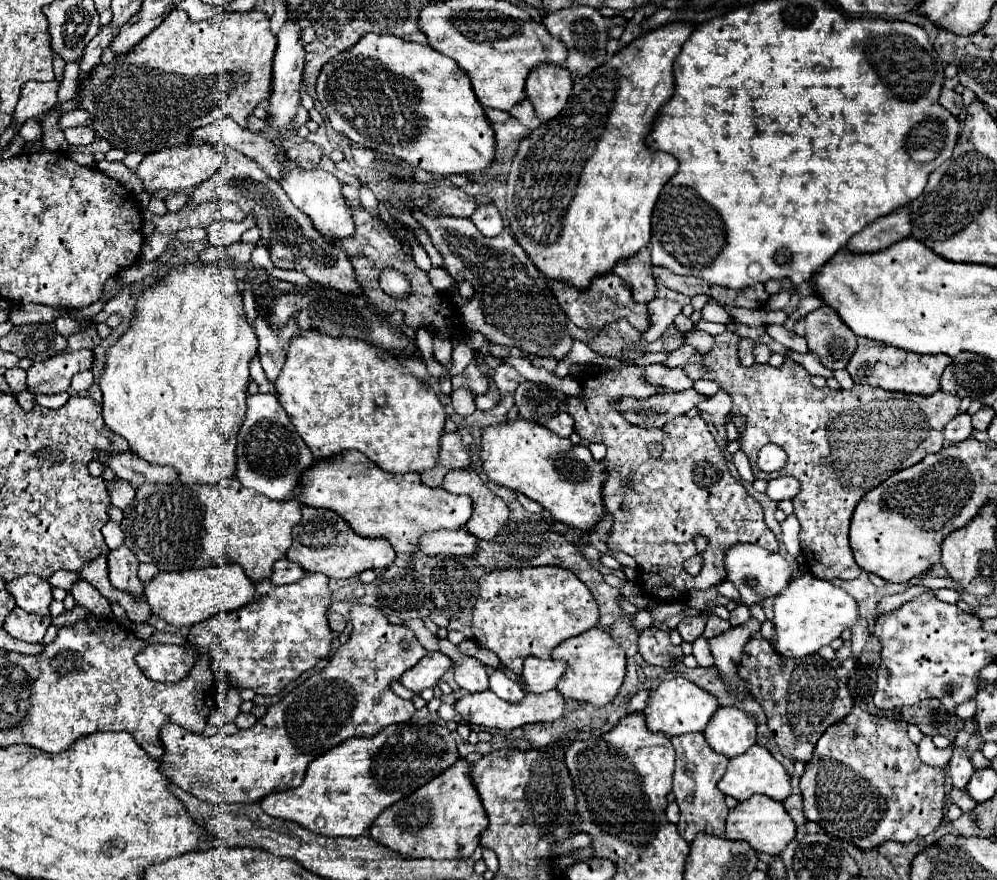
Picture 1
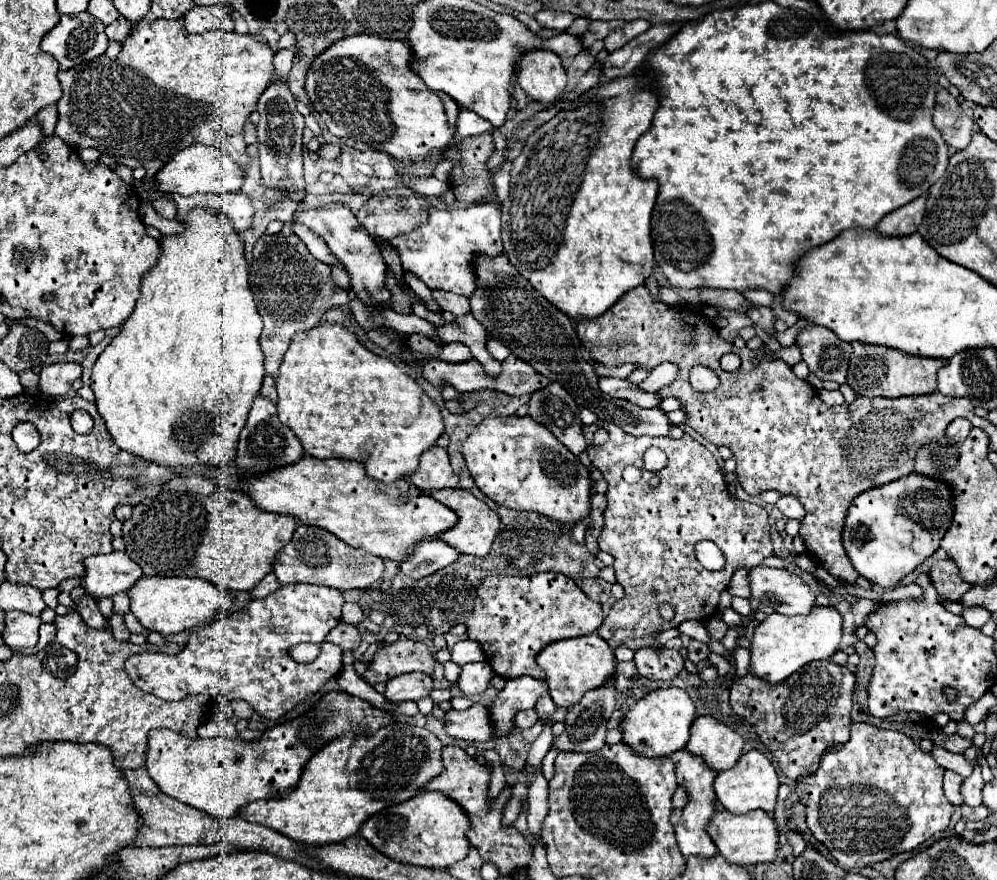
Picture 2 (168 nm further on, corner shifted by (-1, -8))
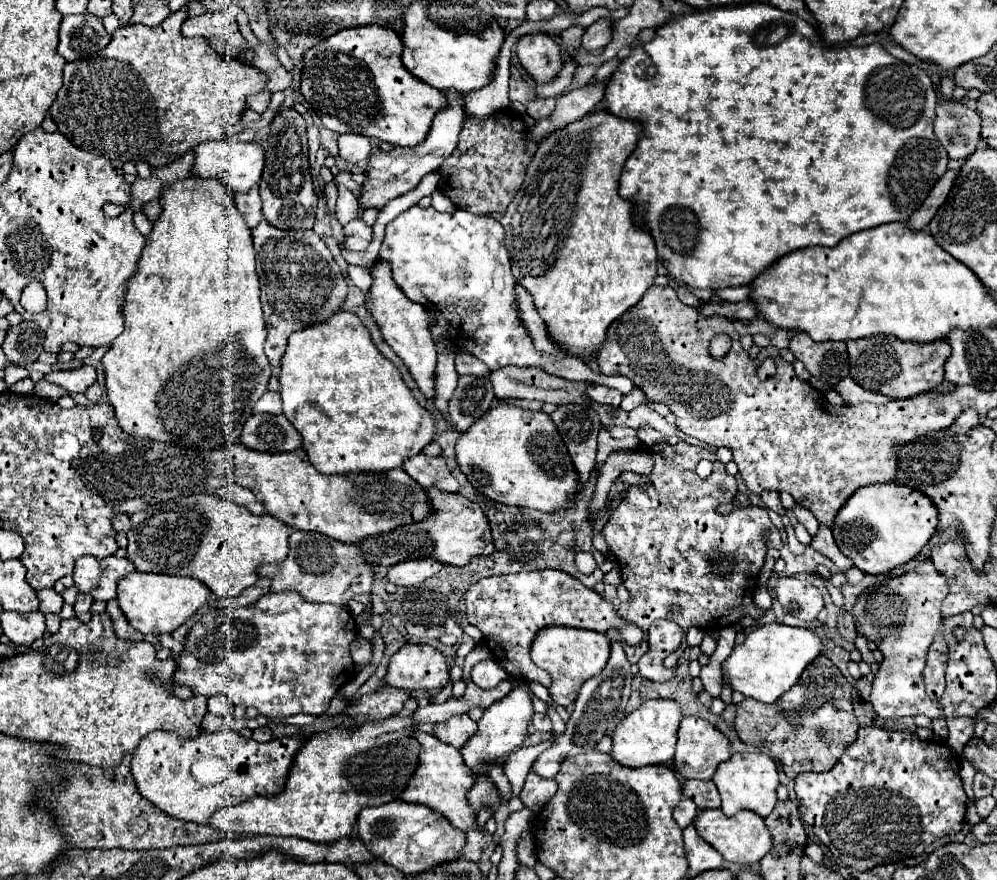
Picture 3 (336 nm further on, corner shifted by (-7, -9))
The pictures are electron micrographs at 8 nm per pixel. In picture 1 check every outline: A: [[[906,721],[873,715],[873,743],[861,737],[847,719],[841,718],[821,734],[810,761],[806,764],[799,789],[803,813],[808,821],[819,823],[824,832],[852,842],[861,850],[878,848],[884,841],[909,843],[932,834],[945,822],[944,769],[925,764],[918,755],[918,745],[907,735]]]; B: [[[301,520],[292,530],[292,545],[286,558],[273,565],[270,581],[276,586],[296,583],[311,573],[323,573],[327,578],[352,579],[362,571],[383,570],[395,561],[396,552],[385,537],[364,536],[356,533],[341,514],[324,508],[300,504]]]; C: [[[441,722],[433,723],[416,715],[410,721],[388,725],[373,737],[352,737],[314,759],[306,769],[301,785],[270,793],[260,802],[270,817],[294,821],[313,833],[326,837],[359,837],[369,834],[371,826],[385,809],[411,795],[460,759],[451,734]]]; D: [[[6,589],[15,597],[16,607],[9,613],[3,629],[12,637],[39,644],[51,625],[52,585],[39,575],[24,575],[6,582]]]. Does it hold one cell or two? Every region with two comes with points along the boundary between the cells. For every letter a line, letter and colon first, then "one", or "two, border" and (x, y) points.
A: one
B: two, border (286, 559), (297, 562), (307, 572)
C: one
D: two, border (16, 607), (19, 606), (33, 614), (49, 616)

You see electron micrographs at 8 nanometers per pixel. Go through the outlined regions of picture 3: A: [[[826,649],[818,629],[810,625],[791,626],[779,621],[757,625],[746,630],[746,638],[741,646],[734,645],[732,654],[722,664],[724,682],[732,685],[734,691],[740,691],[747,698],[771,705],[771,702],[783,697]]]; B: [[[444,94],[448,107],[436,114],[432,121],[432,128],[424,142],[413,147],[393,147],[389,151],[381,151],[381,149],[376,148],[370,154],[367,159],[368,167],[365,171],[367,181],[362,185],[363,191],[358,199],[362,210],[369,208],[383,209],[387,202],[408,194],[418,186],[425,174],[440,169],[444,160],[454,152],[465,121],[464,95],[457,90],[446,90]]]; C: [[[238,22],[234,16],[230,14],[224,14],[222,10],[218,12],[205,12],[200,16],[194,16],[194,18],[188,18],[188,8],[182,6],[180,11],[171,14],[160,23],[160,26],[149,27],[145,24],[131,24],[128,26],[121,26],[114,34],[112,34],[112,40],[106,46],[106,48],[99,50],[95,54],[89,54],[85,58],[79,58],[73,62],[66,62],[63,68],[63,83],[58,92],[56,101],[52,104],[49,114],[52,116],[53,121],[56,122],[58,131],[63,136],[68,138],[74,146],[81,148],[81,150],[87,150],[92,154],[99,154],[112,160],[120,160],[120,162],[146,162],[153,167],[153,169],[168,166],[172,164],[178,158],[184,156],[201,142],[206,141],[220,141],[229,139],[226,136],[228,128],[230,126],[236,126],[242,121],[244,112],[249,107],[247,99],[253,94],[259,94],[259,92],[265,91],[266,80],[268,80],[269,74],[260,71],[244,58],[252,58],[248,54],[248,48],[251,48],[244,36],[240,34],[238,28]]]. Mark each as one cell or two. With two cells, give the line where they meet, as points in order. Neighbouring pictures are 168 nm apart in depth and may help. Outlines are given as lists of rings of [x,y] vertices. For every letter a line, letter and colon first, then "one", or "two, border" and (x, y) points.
A: one
B: one
C: two, border (188, 18), (180, 29), (185, 35), (205, 37), (226, 59), (246, 62)

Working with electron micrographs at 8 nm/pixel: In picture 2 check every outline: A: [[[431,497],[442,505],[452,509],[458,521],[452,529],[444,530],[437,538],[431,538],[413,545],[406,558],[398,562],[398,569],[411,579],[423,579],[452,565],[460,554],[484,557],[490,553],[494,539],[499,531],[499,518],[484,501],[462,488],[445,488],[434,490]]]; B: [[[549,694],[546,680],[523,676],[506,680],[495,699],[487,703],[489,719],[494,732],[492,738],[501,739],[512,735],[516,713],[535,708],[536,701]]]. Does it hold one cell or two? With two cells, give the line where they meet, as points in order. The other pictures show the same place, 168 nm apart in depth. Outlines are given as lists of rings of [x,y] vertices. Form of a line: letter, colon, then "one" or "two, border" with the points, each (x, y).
A: two, border (436, 538), (445, 541), (459, 554)
B: one

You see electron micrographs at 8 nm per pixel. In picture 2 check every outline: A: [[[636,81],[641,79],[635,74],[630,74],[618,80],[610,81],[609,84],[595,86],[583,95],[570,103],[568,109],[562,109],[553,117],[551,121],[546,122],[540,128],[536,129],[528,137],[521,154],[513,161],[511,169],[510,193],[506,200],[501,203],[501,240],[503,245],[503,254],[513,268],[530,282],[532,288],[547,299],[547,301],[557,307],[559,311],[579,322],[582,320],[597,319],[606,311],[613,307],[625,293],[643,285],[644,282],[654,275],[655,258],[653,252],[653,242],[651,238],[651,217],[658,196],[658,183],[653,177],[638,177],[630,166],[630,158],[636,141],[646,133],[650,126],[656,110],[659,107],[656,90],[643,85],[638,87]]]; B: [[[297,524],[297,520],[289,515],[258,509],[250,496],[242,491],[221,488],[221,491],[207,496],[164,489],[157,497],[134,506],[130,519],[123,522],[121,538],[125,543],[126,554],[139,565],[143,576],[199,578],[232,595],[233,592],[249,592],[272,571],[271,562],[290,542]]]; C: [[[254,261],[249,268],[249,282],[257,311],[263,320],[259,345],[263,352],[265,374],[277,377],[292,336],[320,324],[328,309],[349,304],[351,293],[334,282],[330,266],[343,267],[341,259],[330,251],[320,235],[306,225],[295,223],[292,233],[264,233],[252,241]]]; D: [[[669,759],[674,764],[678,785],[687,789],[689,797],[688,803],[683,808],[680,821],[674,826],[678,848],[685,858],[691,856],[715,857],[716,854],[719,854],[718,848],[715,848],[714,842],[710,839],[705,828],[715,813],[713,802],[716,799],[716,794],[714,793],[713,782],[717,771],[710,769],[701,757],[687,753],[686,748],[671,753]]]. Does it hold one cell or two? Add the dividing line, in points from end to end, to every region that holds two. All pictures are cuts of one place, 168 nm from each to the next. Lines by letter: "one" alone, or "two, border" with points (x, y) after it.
A: one
B: one
C: two, border (292, 233), (303, 242), (316, 258), (329, 266)
D: one

